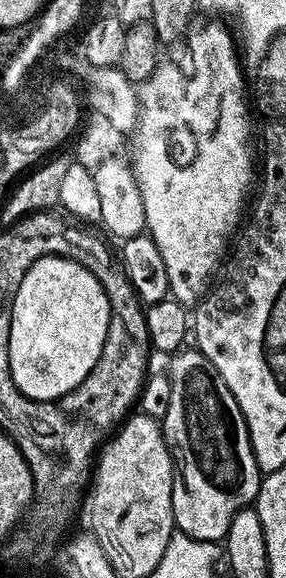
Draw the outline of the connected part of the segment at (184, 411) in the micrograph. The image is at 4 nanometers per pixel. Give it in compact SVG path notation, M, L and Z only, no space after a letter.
M196 347L182 348L168 361L173 368L173 390L165 405L163 428L179 478L173 486L173 523L188 537L221 543L235 514L256 502L263 474L253 454L243 411L223 383L223 375Z

